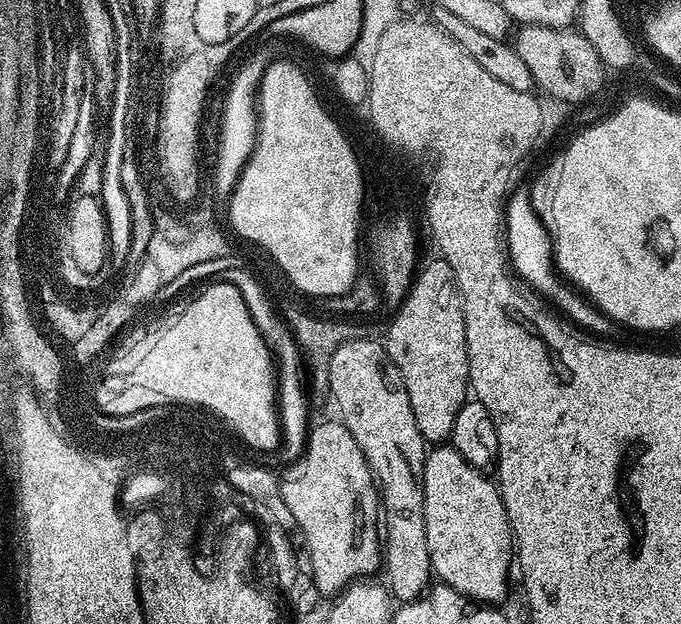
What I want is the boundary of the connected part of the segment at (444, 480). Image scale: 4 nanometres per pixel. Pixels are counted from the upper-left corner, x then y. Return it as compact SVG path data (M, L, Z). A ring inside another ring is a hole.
M436 446L424 458L424 513L426 514L426 546L430 550L432 571L470 600L489 606L499 605L508 592L508 571L514 568L514 537L504 499L495 483L475 468L454 447Z

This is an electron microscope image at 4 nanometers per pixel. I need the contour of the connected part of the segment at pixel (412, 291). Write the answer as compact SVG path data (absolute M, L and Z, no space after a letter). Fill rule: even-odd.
M443 258L435 259L415 273L404 303L391 317L386 339L388 356L402 374L414 422L432 446L451 437L454 418L470 392L464 307L456 289L456 275Z

